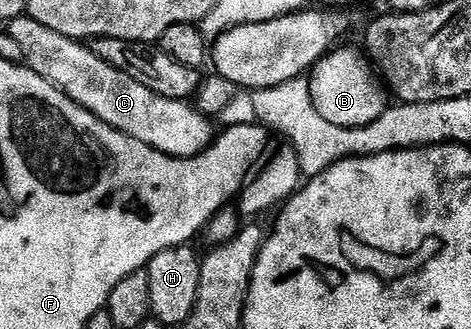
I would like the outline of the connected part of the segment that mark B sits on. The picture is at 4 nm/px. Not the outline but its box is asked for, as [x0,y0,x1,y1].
[308,47,388,131]

